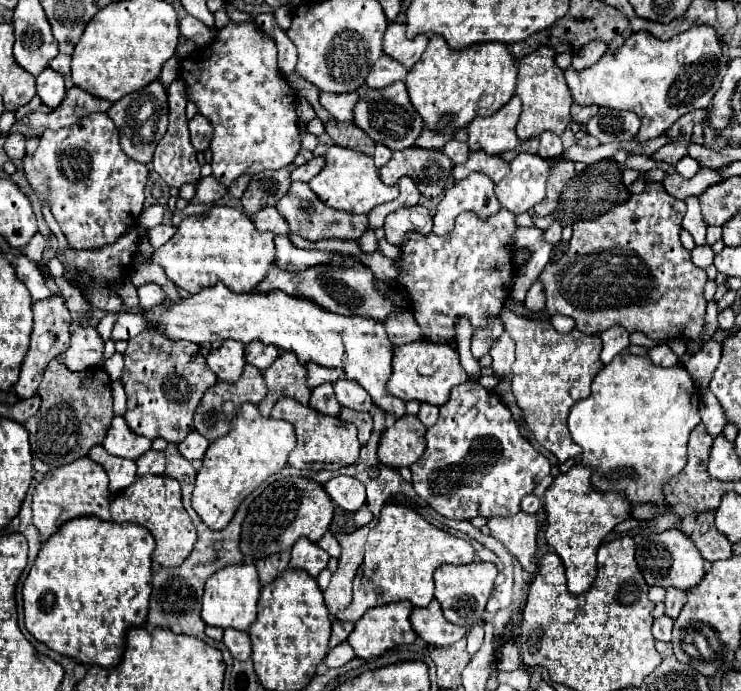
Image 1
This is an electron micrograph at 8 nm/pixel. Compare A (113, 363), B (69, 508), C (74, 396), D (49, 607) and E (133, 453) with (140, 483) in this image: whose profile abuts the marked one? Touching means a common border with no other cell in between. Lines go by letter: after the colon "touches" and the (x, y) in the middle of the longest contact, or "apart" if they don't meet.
A: apart
B: touches (109, 507)
C: apart
D: touches (146, 529)
E: apart

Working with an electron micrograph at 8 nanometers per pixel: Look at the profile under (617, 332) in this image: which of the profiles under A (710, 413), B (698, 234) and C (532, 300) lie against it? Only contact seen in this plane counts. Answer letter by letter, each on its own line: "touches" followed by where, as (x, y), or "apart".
A: apart
B: apart
C: apart

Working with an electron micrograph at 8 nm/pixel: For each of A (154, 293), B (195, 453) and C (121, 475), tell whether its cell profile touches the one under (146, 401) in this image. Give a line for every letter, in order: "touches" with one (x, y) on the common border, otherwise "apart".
A: apart
B: touches (186, 436)
C: apart

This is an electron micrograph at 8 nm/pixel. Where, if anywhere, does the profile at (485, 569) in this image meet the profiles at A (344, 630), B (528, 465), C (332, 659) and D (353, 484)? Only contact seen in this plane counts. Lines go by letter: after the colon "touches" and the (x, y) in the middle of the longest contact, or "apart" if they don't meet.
A: apart
B: apart
C: apart
D: apart

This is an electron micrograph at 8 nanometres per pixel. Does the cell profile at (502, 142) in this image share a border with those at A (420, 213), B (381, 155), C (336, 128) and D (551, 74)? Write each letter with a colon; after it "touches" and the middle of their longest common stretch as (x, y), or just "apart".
A: apart
B: apart
C: apart
D: touches (518, 118)

